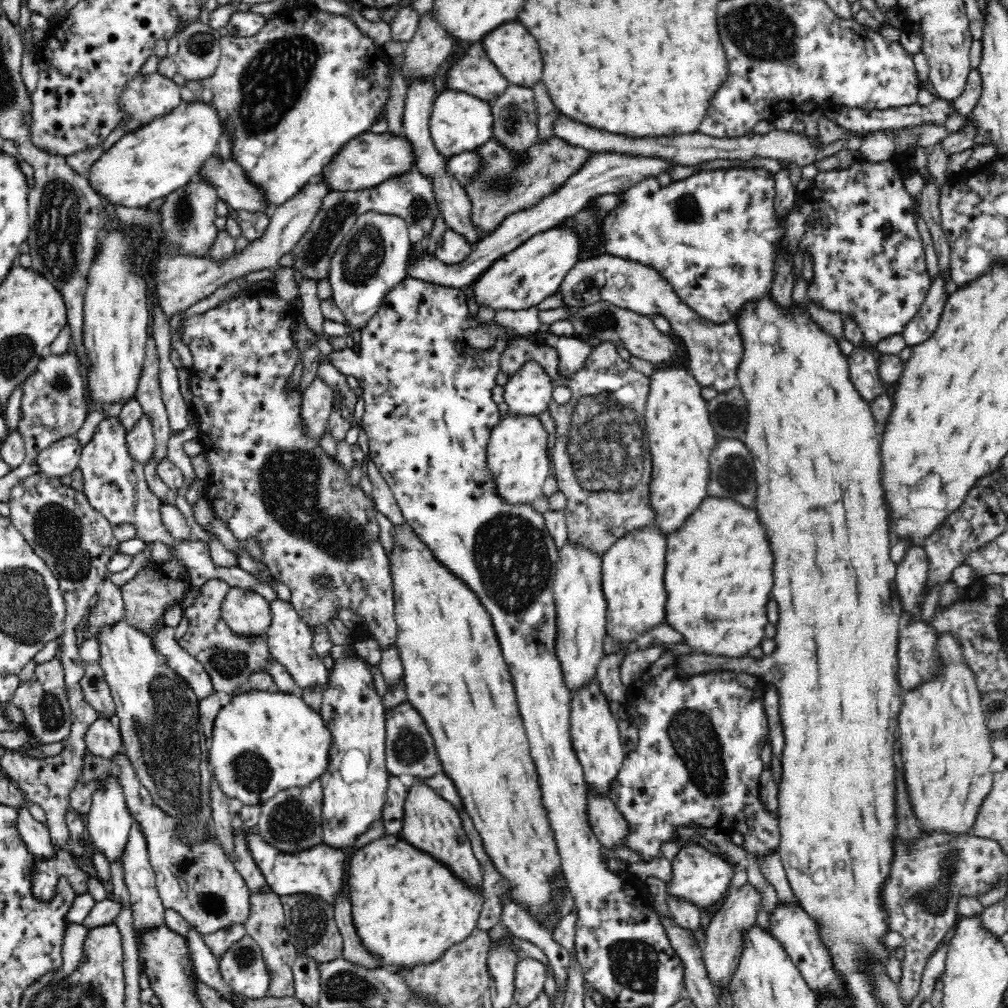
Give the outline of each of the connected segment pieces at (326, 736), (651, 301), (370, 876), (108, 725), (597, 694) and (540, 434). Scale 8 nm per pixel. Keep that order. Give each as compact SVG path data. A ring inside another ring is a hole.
M251 689L248 692L225 698L222 710L218 712L216 722L214 722L212 740L209 746L209 767L216 773L218 783L220 783L222 791L228 795L228 798L237 798L242 804L248 806L261 806L261 804L268 802L270 798L277 795L280 791L285 791L290 788L309 787L310 784L314 783L314 780L321 780L322 776L324 776L324 773L329 768L330 752L332 748L332 731L328 728L328 725L326 725L326 721L322 719L321 713L315 712L311 707L306 705L302 696L299 694L284 693L278 690L276 692L271 692Z
M603 251L588 254L578 261L566 275L558 294L562 295L565 305L589 305L606 300L642 316L664 316L678 336L688 332L688 320L698 318L698 313L682 300L674 285L656 267Z
M390 834L354 852L348 870L348 890L358 935L372 953L384 957L387 969L400 965L411 967L413 964L429 963L437 959L443 950L464 940L477 928L485 903L483 888L474 886L444 861L409 844L402 836Z
M108 718L92 722L84 738L87 749L95 755L114 759L118 754L125 754L119 725Z
M596 676L573 690L569 721L572 744L584 769L586 784L592 784L593 792L607 794L609 782L618 774L626 752L620 741L618 718L614 718L610 700L602 693Z
M508 412L494 428L487 453L490 471L496 477L498 492L509 504L533 504L542 493L543 484L550 472L548 432L538 415Z

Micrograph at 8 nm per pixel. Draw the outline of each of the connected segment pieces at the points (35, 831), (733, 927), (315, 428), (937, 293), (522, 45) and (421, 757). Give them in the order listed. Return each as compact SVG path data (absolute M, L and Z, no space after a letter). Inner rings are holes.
M28 808L18 812L18 830L32 855L46 862L55 858L57 847L52 843L49 829L40 824L29 813Z
M747 882L742 884L738 890L728 892L722 908L712 916L712 920L706 924L705 937L701 939L704 951L706 969L708 969L710 979L715 985L715 989L726 988L731 976L738 967L738 962L744 952L744 938L752 928L758 925L758 914L762 910L762 892Z
M316 376L303 393L302 419L311 437L320 441L327 428L328 417L334 404L334 390L320 376Z
M942 269L931 279L926 298L920 305L919 312L906 323L901 332L907 346L913 347L920 344L923 340L930 338L931 333L938 328L944 303L950 293L948 291L950 282L946 279Z
M506 24L506 26L502 26L502 28L498 28L498 30L486 35L481 43L486 49L486 54L498 67L509 85L532 89L534 84L541 82L543 70L542 54L540 54L538 42L534 40L534 36L530 36L526 32L524 26Z
M404 702L385 711L385 731L386 766L390 774L404 778L430 779L443 770L433 736L424 719L410 703Z

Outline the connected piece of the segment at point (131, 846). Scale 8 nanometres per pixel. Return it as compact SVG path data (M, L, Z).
M135 823L133 824L133 830L130 832L129 844L127 845L126 853L122 860L122 871L124 871L124 883L126 884L126 887L128 887L130 896L129 900L132 904L134 925L135 930L137 930L136 932L136 942L137 942L137 936L139 935L140 932L142 932L142 929L150 928L150 926L165 923L166 909L163 906L163 902L161 901L160 896L158 895L156 889L154 871L152 871L152 866L150 865L148 859L148 851L146 851L146 841L143 839L142 833L138 830L138 827L135 825Z

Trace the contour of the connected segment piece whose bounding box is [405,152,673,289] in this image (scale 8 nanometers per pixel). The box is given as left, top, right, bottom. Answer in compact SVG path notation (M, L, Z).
M596 152L590 162L573 174L558 190L538 199L536 204L528 208L509 214L493 231L484 234L462 262L449 265L438 259L436 255L430 254L430 250L427 250L425 245L418 244L416 247L411 247L405 266L406 277L458 289L472 287L495 260L500 260L507 252L518 248L519 244L528 240L533 234L564 224L568 218L573 218L578 212L582 212L584 206L589 206L596 196L608 193L618 194L642 177L657 177L662 172L670 173L672 166L673 164L668 163L668 160L661 158Z

